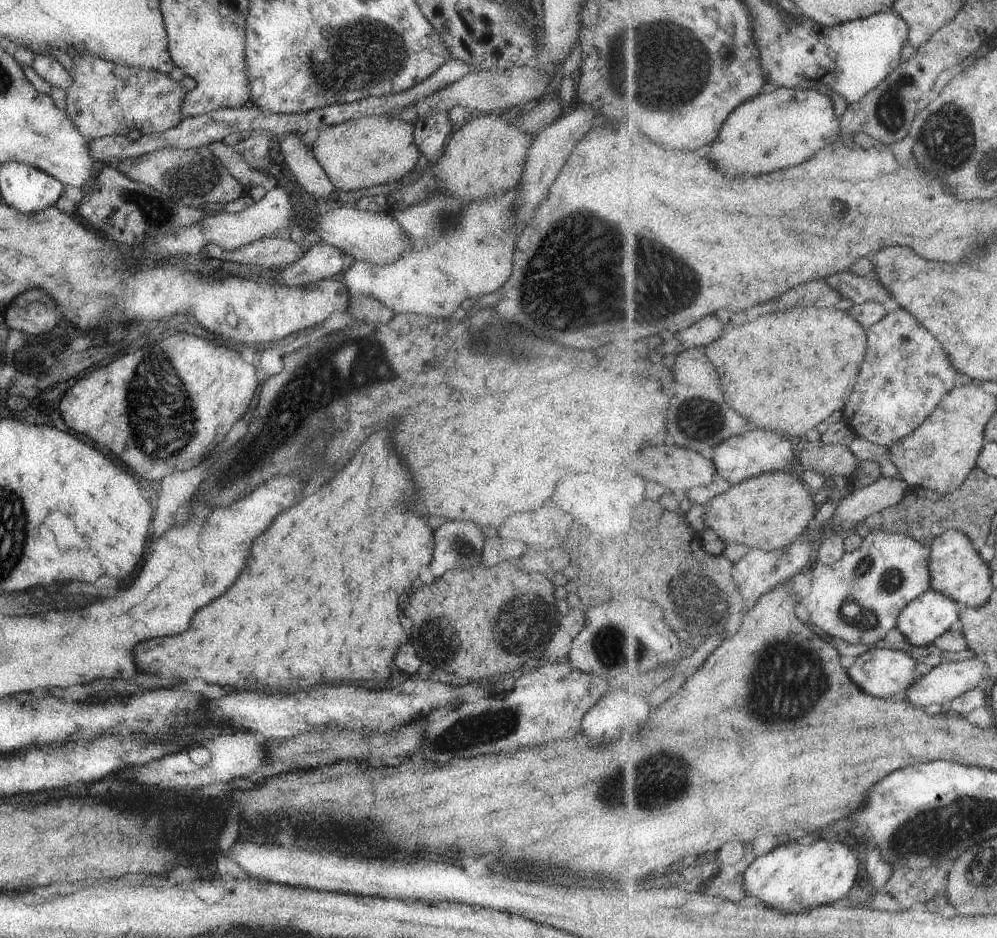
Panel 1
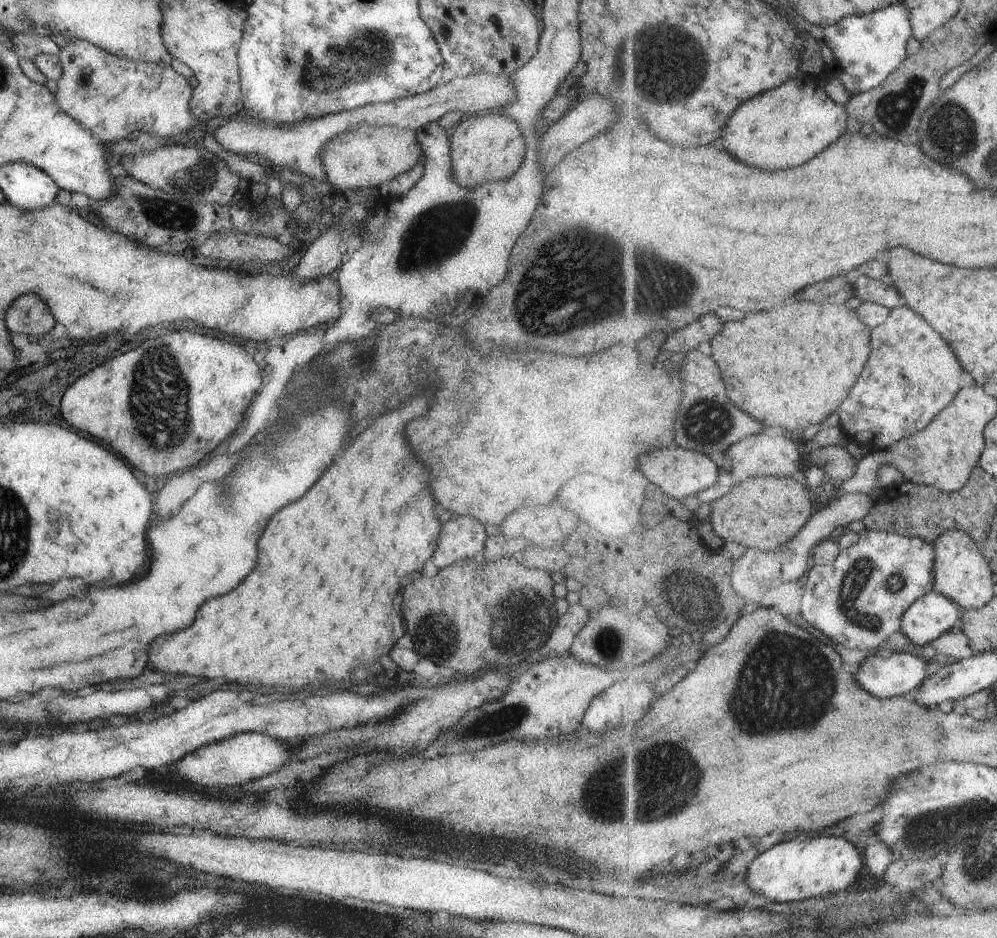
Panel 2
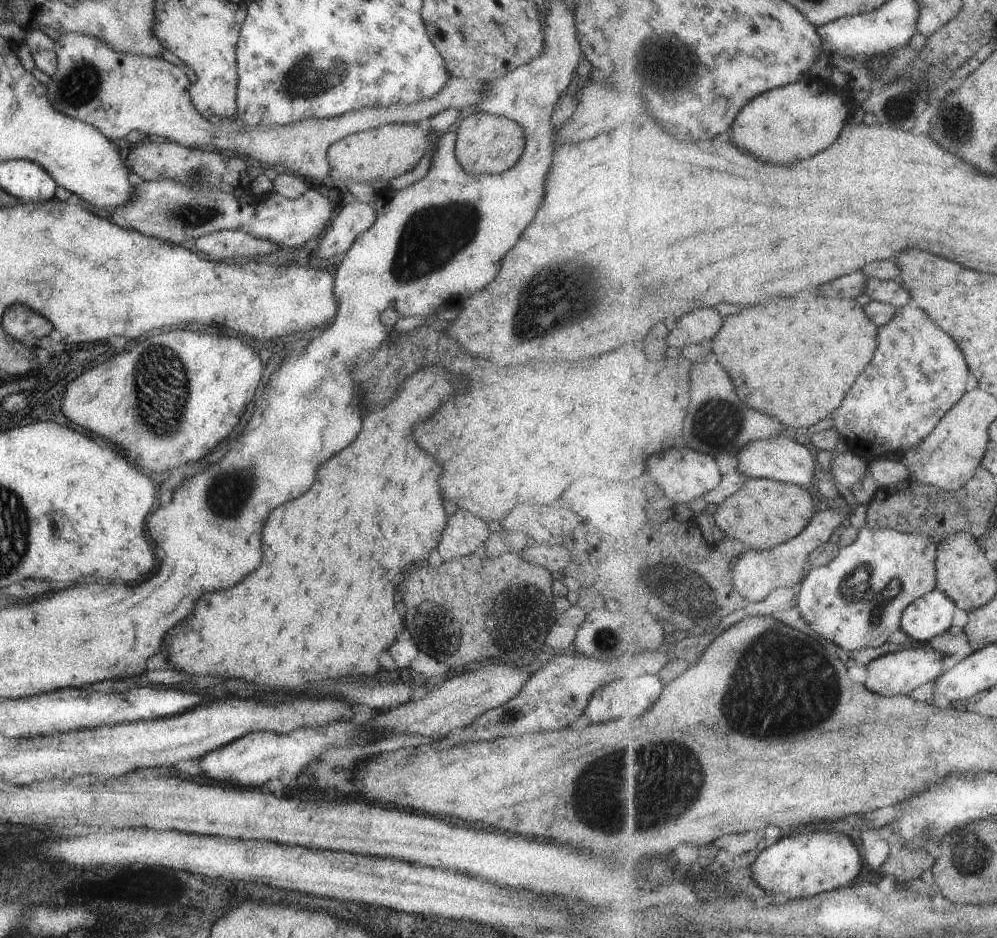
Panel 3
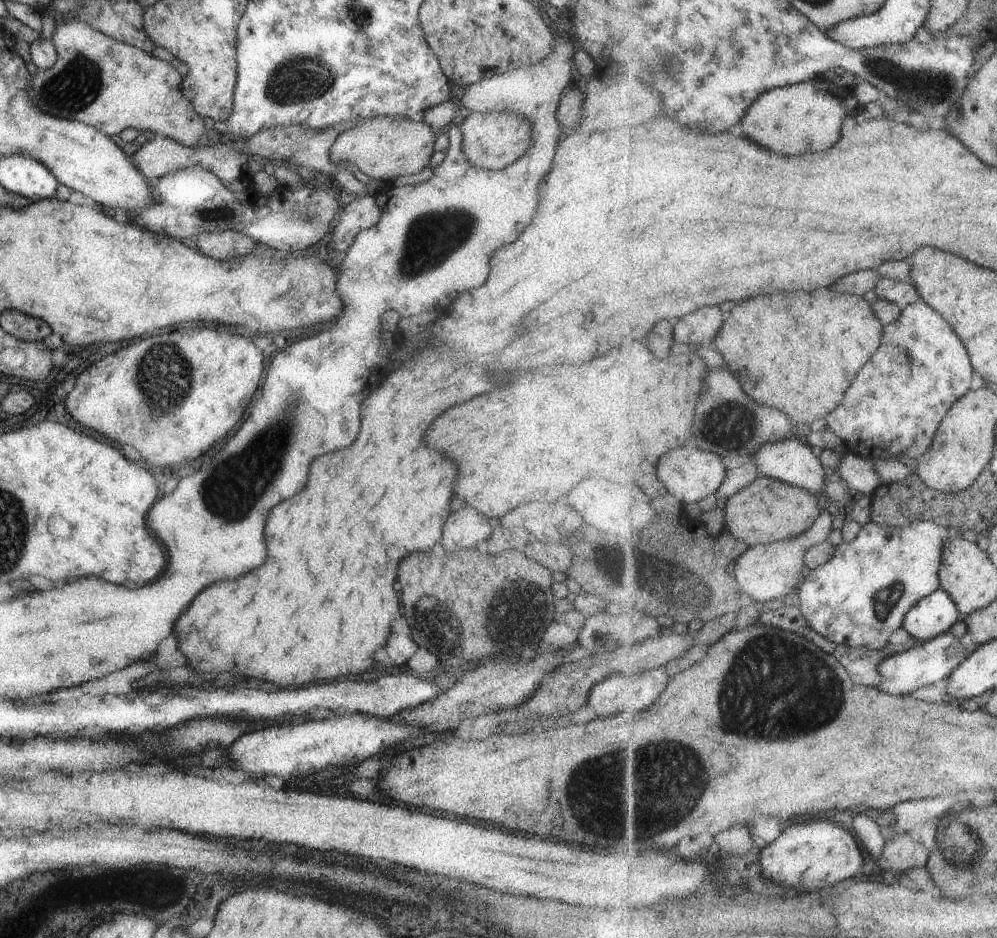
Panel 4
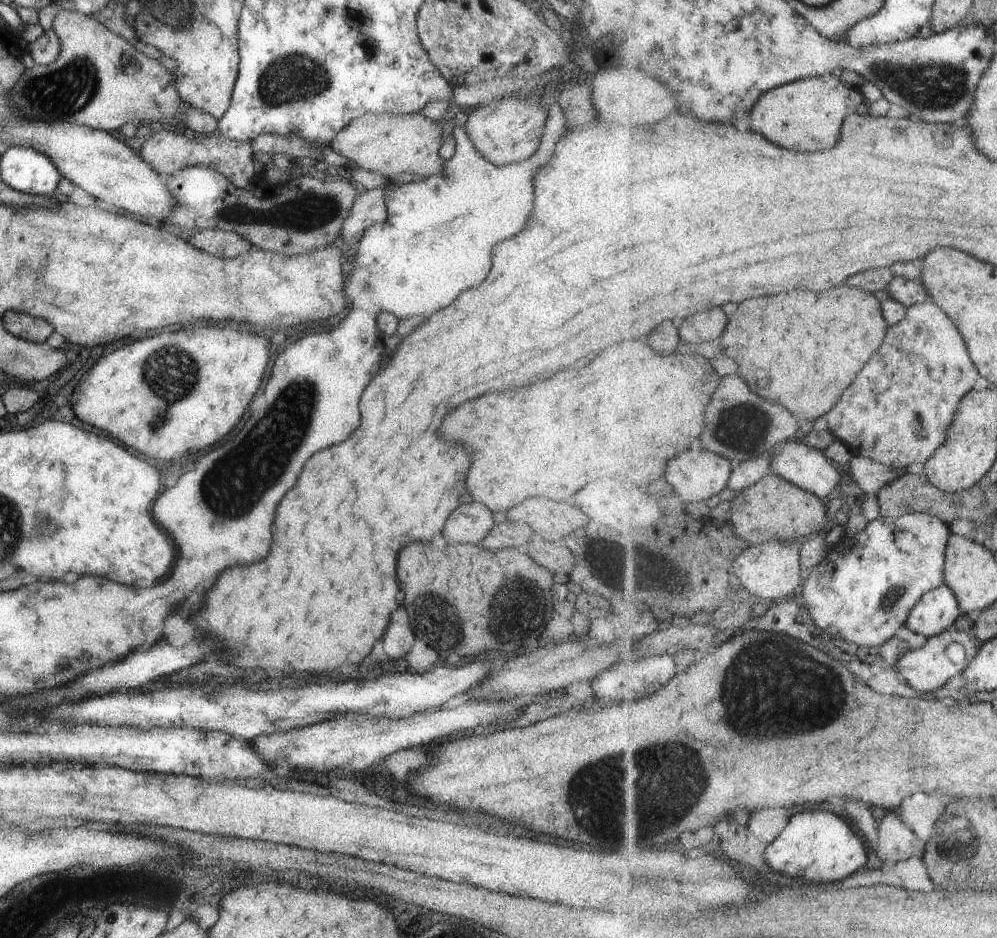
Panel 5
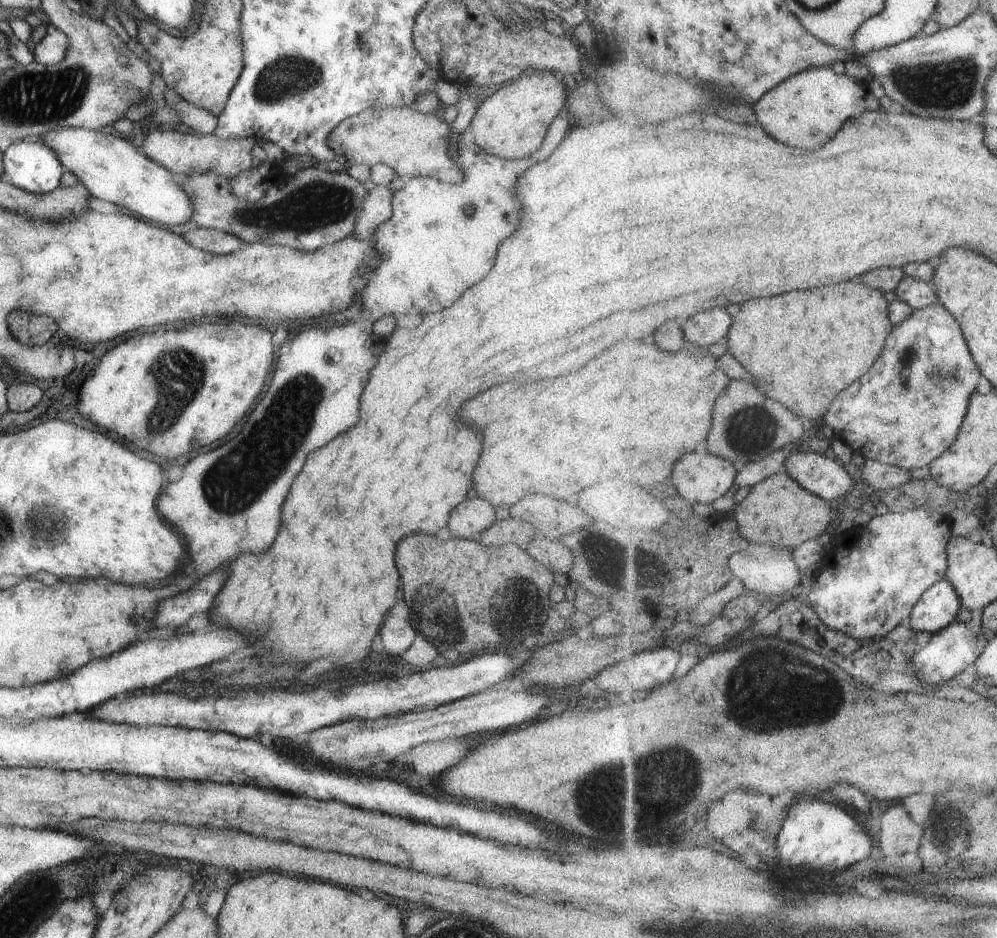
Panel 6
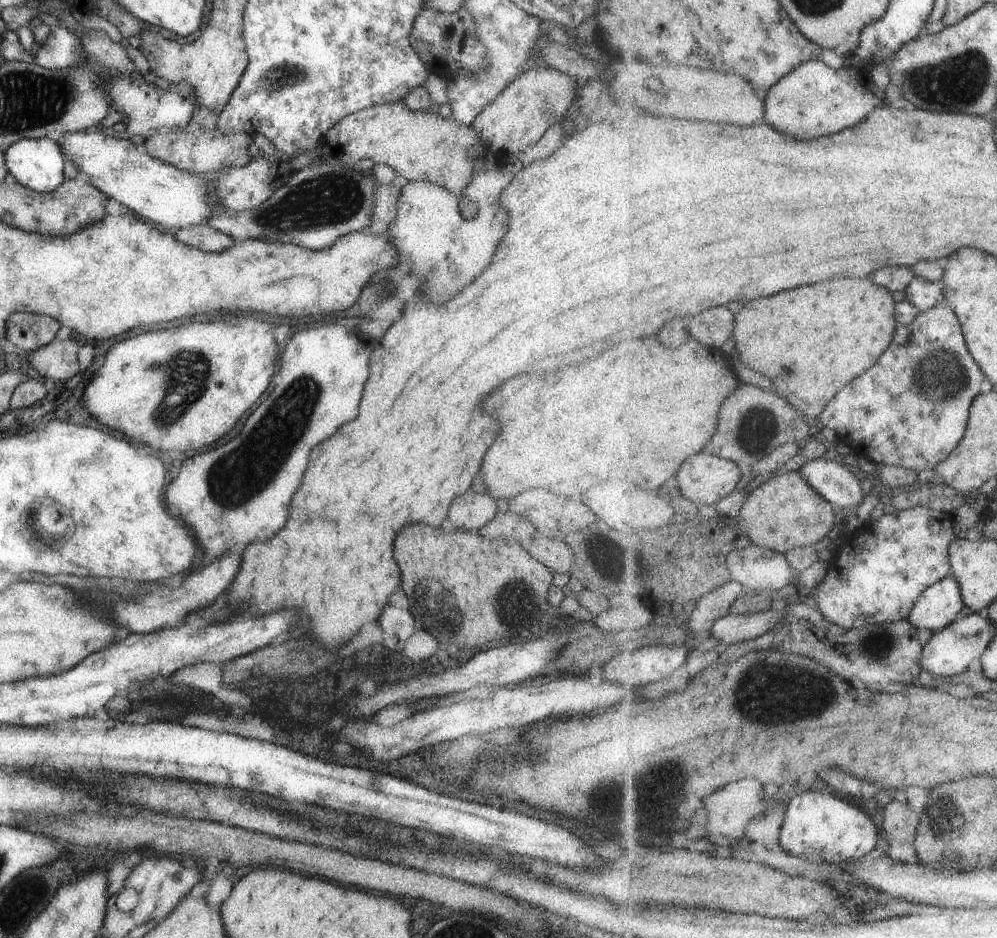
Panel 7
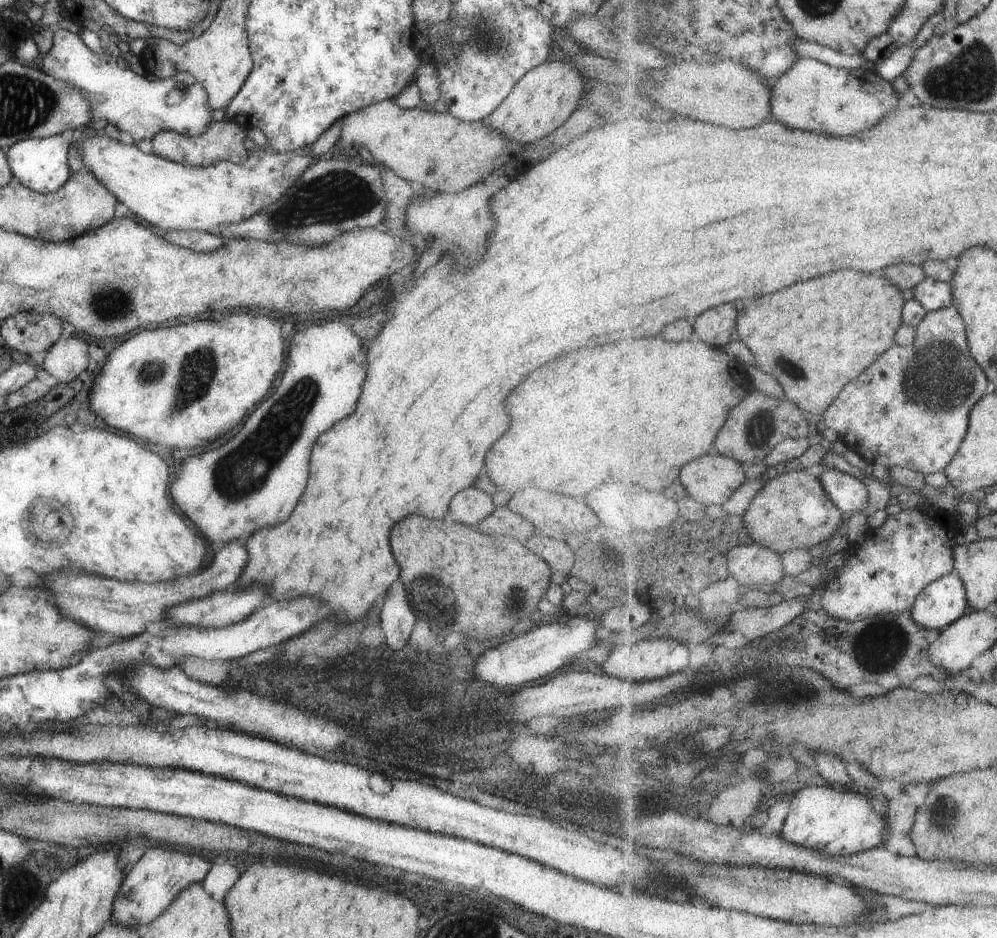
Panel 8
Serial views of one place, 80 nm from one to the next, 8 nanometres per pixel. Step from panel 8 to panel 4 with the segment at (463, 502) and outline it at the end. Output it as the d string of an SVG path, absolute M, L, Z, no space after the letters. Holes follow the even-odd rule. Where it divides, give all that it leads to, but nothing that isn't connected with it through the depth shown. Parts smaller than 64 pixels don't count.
M463 506L447 518L447 528L443 530L441 546L447 554L453 554L463 548L475 548L491 533L491 526L485 516L481 516L469 506Z

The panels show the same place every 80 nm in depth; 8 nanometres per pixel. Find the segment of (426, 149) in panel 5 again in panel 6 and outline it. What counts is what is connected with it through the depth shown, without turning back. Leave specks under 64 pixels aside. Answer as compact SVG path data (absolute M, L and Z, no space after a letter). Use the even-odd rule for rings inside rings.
M387 107L382 109L363 109L359 114L344 118L339 124L330 130L327 146L334 152L334 166L344 169L352 164L367 164L369 168L373 164L385 164L394 171L395 176L405 180L415 177L431 177L445 183L458 183L463 180L463 173L454 161L456 157L449 158L445 145L449 140L449 127L443 120L435 115L421 114L403 107Z

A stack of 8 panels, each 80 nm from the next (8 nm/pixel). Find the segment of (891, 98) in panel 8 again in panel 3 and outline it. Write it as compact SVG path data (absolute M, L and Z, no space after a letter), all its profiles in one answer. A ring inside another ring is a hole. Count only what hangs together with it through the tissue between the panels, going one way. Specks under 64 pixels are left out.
M804 76L797 82L779 87L755 97L743 112L739 113L731 140L747 154L761 158L763 162L791 164L805 160L827 150L842 135L849 108L838 94L839 90L829 79Z

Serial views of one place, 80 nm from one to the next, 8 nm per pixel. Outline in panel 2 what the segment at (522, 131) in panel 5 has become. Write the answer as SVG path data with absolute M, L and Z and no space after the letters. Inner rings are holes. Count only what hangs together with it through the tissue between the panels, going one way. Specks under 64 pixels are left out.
M495 112L469 115L467 120L458 122L448 135L450 169L459 186L471 189L485 180L503 180L510 177L522 163L525 144L522 130L517 122Z

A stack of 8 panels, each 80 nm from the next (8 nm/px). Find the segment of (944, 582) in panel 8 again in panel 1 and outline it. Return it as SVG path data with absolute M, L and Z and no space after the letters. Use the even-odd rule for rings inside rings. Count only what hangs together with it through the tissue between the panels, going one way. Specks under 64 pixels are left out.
M933 588L924 595L910 602L899 615L898 629L916 647L933 645L946 632L956 629L960 625L960 613L957 601L945 596Z

